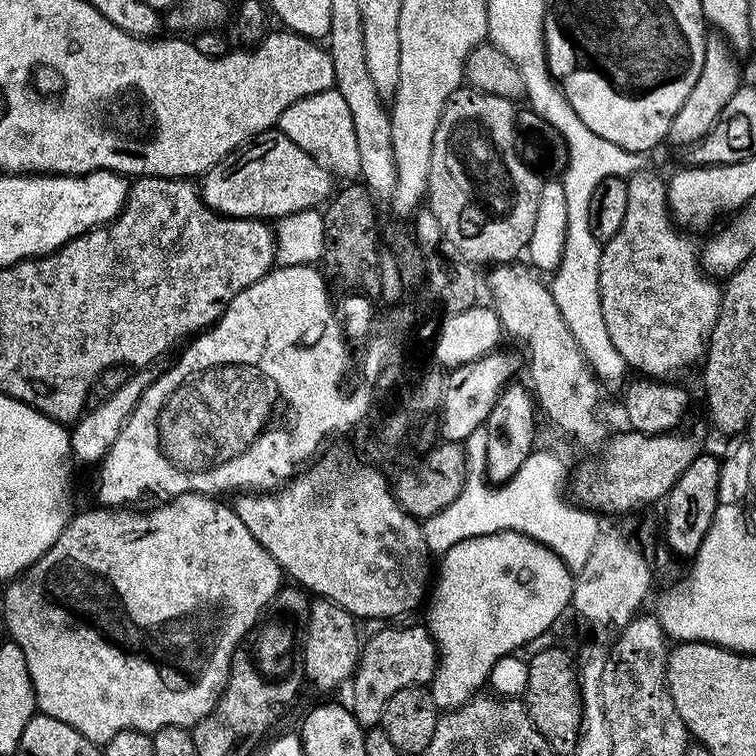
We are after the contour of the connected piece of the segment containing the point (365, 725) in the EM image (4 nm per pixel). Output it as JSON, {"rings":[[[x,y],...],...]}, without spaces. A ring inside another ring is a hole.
{"rings":[[[384,626],[381,632],[376,632],[372,637],[363,641],[360,650],[360,659],[356,661],[356,671],[350,681],[350,689],[352,688],[352,701],[350,707],[352,713],[356,716],[357,722],[361,728],[367,730],[375,728],[380,723],[380,716],[384,712],[386,702],[394,694],[398,694],[398,690],[403,688],[411,688],[413,686],[431,685],[432,679],[438,674],[438,665],[440,663],[440,654],[436,647],[436,640],[432,637],[432,633],[427,627],[420,628],[388,628],[392,626]]]}

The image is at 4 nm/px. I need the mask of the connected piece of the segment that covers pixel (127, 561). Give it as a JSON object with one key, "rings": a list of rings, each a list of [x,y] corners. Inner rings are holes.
{"rings":[[[188,492],[184,496],[174,496],[167,502],[157,503],[160,505],[149,512],[113,510],[103,506],[96,506],[93,512],[77,511],[62,530],[58,542],[54,542],[54,546],[50,546],[50,550],[46,550],[38,562],[31,564],[19,578],[5,587],[8,588],[4,592],[7,635],[15,644],[22,646],[22,654],[26,654],[26,666],[36,691],[36,707],[43,715],[58,718],[58,722],[66,722],[66,726],[74,726],[74,730],[78,730],[78,734],[82,734],[90,743],[103,746],[110,738],[114,738],[116,732],[122,730],[151,734],[162,726],[191,729],[202,718],[206,718],[210,710],[214,710],[228,681],[234,650],[282,587],[280,561],[261,546],[254,534],[250,534],[245,517],[239,511],[236,513],[234,509],[220,503],[224,502],[210,496],[201,496],[199,492]],[[152,520],[164,520],[164,524],[155,528]]]}

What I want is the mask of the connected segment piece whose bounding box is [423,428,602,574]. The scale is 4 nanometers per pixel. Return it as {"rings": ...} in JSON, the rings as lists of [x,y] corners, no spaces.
{"rings":[[[484,429],[474,430],[474,434],[470,434],[467,440],[463,441],[463,446],[466,478],[462,494],[458,494],[458,498],[454,498],[454,502],[446,506],[446,510],[423,521],[429,553],[448,552],[450,546],[466,538],[495,532],[517,532],[537,540],[542,546],[558,554],[558,558],[573,574],[580,572],[582,566],[586,566],[586,558],[590,558],[590,550],[594,550],[596,539],[602,535],[602,528],[596,521],[599,520],[597,513],[577,506],[566,495],[566,472],[564,476],[563,462],[552,452],[533,450],[516,474],[499,486],[493,486],[484,466]]]}

